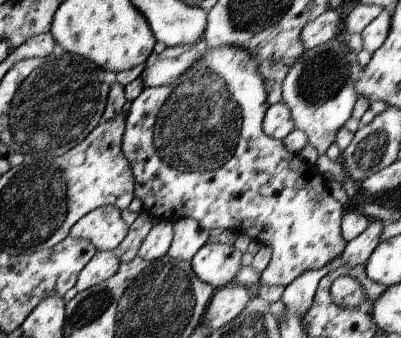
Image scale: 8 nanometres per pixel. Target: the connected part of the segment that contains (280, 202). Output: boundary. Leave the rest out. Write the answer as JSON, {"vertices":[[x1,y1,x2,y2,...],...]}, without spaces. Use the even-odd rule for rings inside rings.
{"vertices":[[223,44,214,48,208,46,204,46,204,48,206,50,202,58,190,67,190,70,185,73,184,79,169,85,143,88,140,95,126,107,126,122,121,149,131,166,135,186,134,197,141,199,141,211,147,212,155,221,175,222,179,218,193,218,206,230,230,229,238,234,247,234,252,240,259,239,259,233,273,233,273,243,267,243,267,245,273,247,272,260,262,271,260,284,262,286,281,285,281,287,287,287,295,279,307,274,308,271,320,270,327,266,330,261,333,261,335,257,342,255,347,243,341,229,343,204,331,196,327,189,326,179,322,177,315,165,309,165,299,156,299,153,287,151,281,140,265,135,262,123,270,105,267,101,264,79,259,71,260,63,256,60,256,57,252,56,247,48,237,47,236,45]]}

